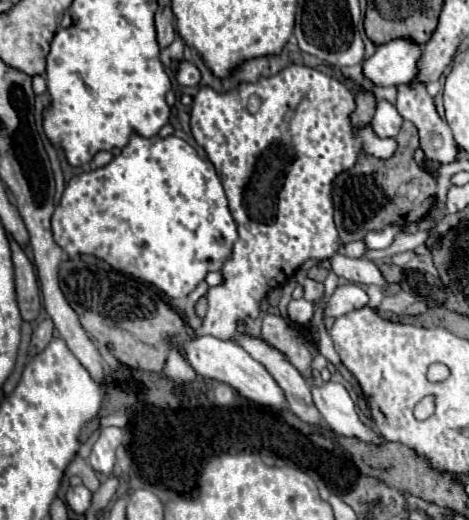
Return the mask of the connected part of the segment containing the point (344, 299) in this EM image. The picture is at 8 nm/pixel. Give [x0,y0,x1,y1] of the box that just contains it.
[324,283,368,319]

